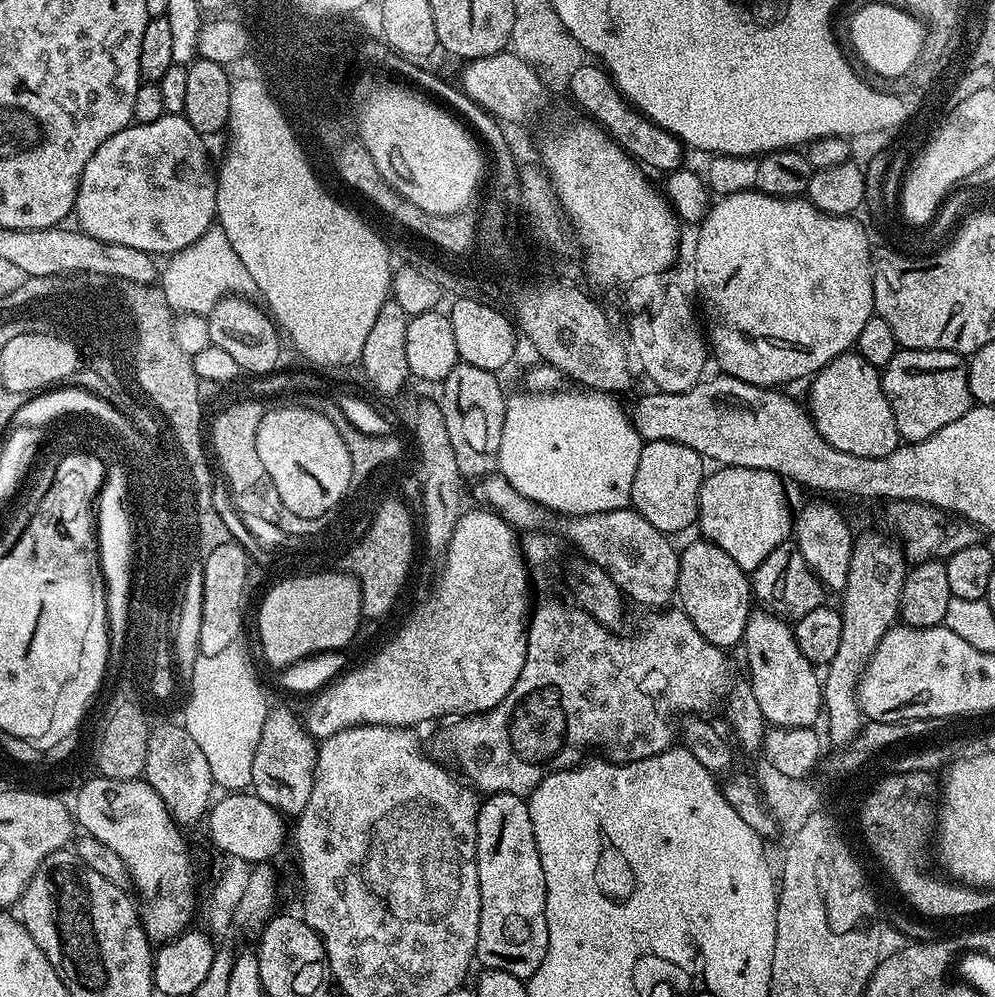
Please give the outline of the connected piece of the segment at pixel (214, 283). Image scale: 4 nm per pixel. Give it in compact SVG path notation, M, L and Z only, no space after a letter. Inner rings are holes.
M218 224L208 228L198 242L192 243L186 250L173 253L167 260L166 268L163 267L160 272L160 287L177 313L206 316L227 294L251 300L259 295L250 270L242 265L242 260Z

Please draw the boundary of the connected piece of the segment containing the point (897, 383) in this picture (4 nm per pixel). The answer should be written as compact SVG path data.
M900 348L882 370L882 383L904 442L930 438L942 430L942 426L958 422L958 418L962 418L962 414L974 404L965 357L959 352L946 352L943 348Z

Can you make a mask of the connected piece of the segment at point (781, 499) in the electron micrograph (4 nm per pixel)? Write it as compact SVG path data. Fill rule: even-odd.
M717 467L705 475L703 484L700 485L700 514L698 528L701 528L703 539L717 544L743 572L752 574L754 570L783 542L789 539L794 528L794 512L788 509L788 500L784 497L785 481L775 476L770 470L754 470L753 468Z

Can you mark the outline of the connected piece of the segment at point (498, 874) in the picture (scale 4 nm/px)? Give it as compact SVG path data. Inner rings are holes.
M493 792L488 800L479 805L476 813L476 869L478 870L478 882L480 883L480 921L478 922L478 942L476 943L477 961L481 960L484 968L494 970L506 970L506 974L514 974L519 980L528 981L542 966L542 958L546 958L548 949L548 923L546 922L546 878L542 874L542 862L538 854L538 846L534 838L534 826L530 822L530 810L525 797L515 796L509 792Z

